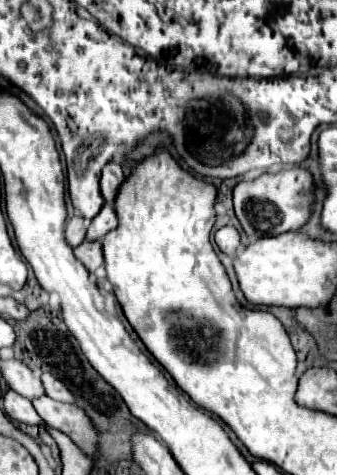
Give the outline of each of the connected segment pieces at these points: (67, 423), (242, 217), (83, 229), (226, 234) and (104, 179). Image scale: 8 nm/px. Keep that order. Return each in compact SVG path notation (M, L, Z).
M47 395L33 399L33 407L45 419L47 425L69 435L85 455L93 455L97 451L95 429L91 425L91 421L87 419L87 415L79 407L75 407L71 403L53 401Z
M303 167L283 169L279 173L263 173L253 181L239 181L233 189L235 215L251 241L297 231L309 219L309 203L313 201L313 177Z
M73 217L67 225L67 231L65 231L67 243L77 247L79 243L85 241L85 235L87 235L87 219L85 217Z
M225 225L215 233L215 243L225 255L233 255L239 247L239 233L233 225Z
M111 161L109 165L105 165L105 169L101 173L101 193L103 193L103 199L107 203L115 201L123 181L125 181L125 175L123 175L123 169L119 163Z

